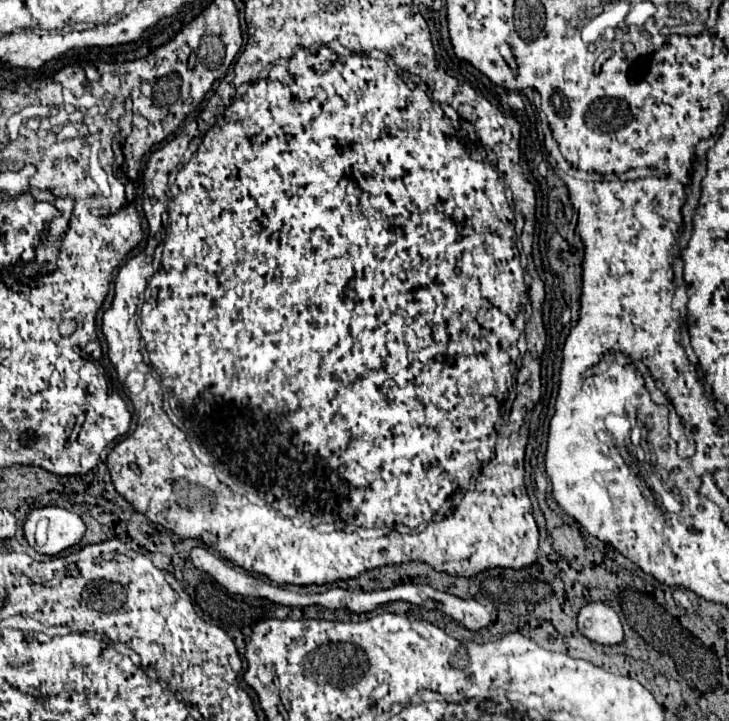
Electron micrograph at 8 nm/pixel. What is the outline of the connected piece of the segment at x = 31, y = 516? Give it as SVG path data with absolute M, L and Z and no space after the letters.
M42 507L42 509L30 511L24 521L24 537L32 547L36 547L34 543L36 523L44 517L50 521L50 525L48 525L48 541L44 549L38 549L38 551L44 551L42 555L58 555L60 551L80 543L86 531L86 525L76 513L70 513L60 507Z

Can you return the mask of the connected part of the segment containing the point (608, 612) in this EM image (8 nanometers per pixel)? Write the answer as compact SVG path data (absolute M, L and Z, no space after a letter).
M588 603L578 613L578 629L584 637L600 645L618 645L624 639L622 623L606 603Z

